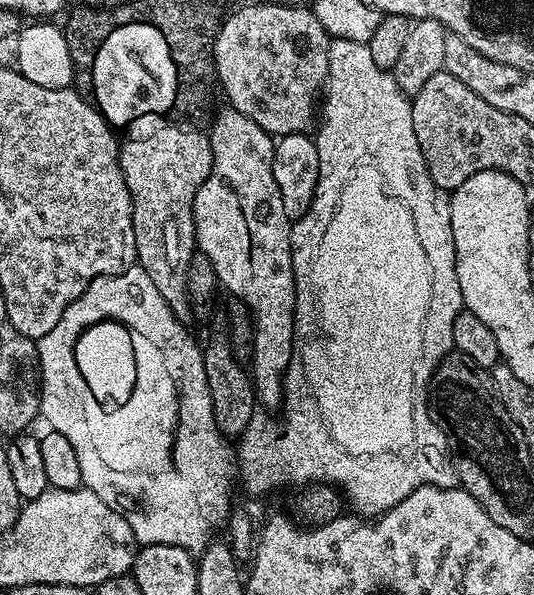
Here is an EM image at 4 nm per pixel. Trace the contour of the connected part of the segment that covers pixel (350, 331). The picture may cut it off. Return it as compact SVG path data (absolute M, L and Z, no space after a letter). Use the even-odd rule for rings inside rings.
M329 38L328 41L328 82L322 91L322 114L318 119L318 126L315 128L314 138L316 140L316 148L318 149L318 169L320 176L318 177L318 185L314 189L314 197L310 209L306 209L306 213L301 219L295 220L292 223L292 268L294 269L294 277L296 278L296 312L294 313L294 341L292 342L292 356L288 365L288 371L284 374L284 399L282 402L282 410L284 409L284 423L275 423L272 419L263 419L262 414L256 413L249 421L248 427L242 434L239 440L240 448L235 448L235 458L238 464L238 479L239 482L244 482L244 487L252 495L264 495L267 491L272 491L278 485L286 483L300 483L305 482L304 479L304 463L312 463L311 482L314 483L330 483L337 489L342 489L342 495L345 500L348 499L353 503L355 510L364 517L379 517L385 511L389 511L397 501L398 496L408 495L412 492L416 483L392 483L392 479L396 479L396 475L400 475L400 479L404 479L404 467L384 467L384 457L390 457L390 447L406 447L406 443L420 443L424 449L448 449L448 447L438 447L434 445L434 439L443 437L443 435L434 435L434 424L437 420L434 418L433 412L430 410L430 396L428 393L428 384L432 381L432 373L436 370L441 361L453 350L452 342L454 341L454 317L458 317L460 311L465 310L464 298L462 297L462 289L458 285L458 269L456 268L456 254L454 253L454 233L450 229L450 205L452 200L449 192L443 191L438 185L434 185L434 181L428 172L426 161L422 157L422 149L418 145L418 137L414 137L414 121L412 120L412 101L409 96L398 89L396 79L387 70L378 67L371 56L370 49L367 43L359 43L358 41L350 41L349 39L334 39Z

